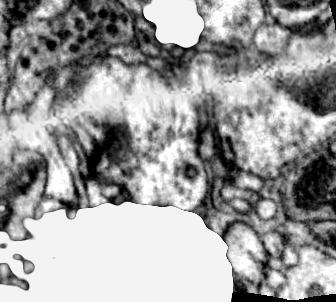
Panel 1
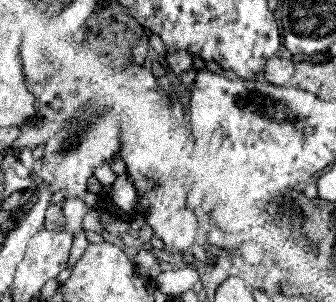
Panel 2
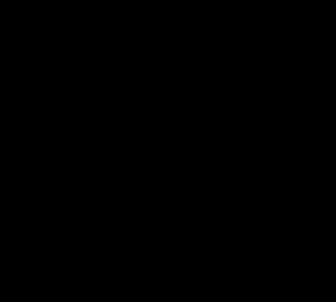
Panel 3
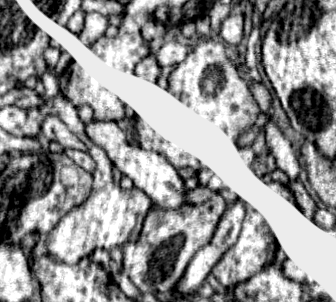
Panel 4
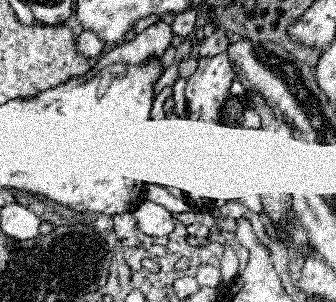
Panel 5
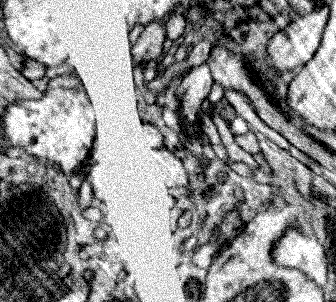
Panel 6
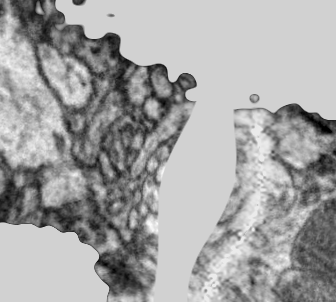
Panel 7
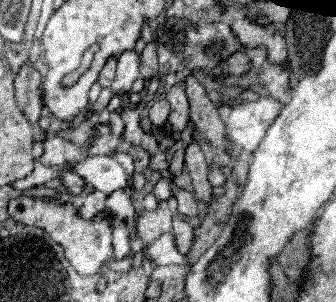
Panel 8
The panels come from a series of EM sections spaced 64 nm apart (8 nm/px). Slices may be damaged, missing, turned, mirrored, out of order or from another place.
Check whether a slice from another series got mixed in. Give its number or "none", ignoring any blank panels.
4

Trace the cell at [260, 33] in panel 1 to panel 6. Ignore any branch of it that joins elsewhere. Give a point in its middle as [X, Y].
[33, 70]

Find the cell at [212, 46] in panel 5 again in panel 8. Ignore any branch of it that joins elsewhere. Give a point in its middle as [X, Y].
[158, 113]

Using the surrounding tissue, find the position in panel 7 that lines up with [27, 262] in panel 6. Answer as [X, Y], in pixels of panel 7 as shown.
[331, 270]

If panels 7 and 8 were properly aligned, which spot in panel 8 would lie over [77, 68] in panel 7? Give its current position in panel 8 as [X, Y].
[250, 100]

